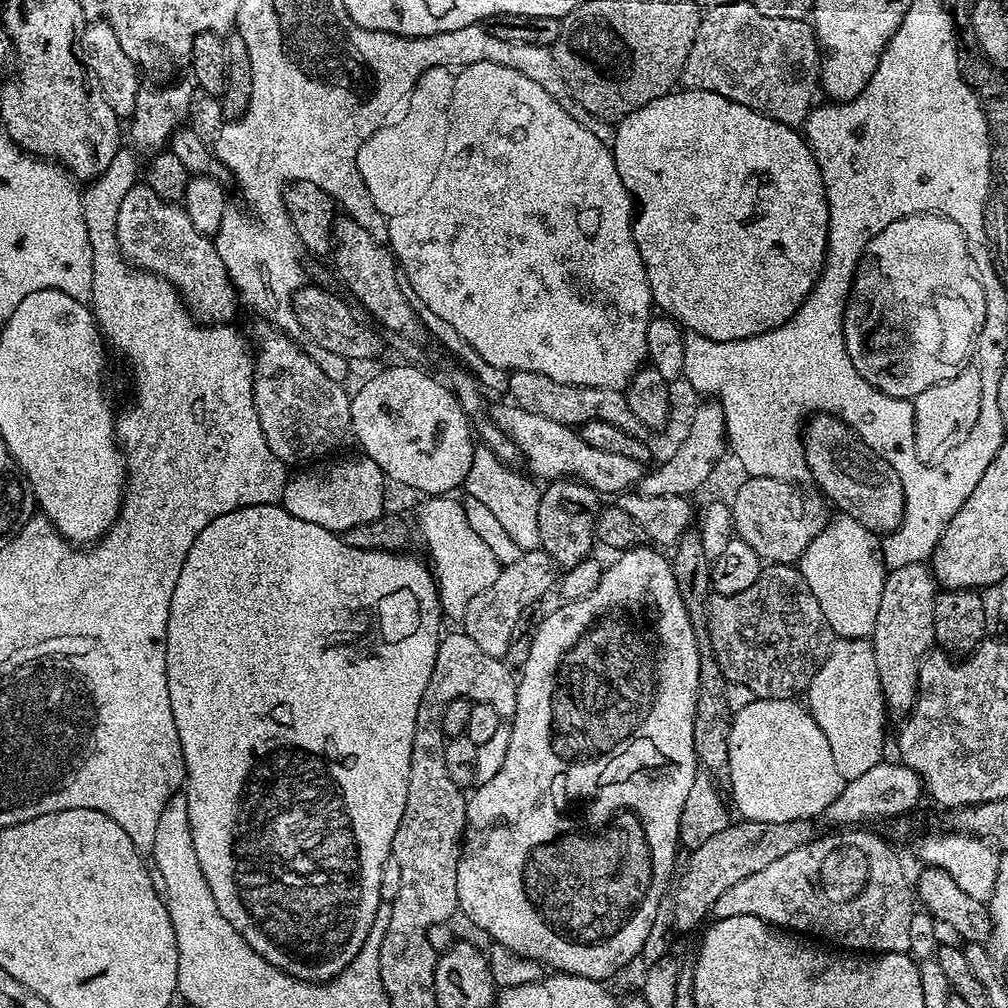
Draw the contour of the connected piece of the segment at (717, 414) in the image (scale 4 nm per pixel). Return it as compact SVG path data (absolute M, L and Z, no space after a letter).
M700 402L692 421L688 424L688 437L680 444L680 449L661 468L649 471L638 485L642 496L686 496L691 497L695 488L700 488L712 476L716 463L723 458L728 448L728 431L724 421L724 407L719 402Z

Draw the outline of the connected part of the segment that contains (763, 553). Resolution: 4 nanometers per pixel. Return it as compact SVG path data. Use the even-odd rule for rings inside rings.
M748 476L737 486L736 493L733 494L732 500L730 499L732 527L738 539L746 542L746 546L750 546L754 550L754 554L760 556L761 561L768 564L795 565L799 561L800 555L810 546L810 542L814 538L818 538L818 534L822 534L822 530L828 525L829 505L819 495L812 496L807 500L802 489L804 488L790 481L762 478L761 476Z

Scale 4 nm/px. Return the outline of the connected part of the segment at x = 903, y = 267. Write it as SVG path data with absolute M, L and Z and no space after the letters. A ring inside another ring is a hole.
M927 210L919 212L898 222L890 222L890 226L882 230L882 234L878 234L868 243L863 260L856 265L856 274L850 285L852 293L844 310L844 345L846 352L850 354L850 362L854 362L854 370L858 370L858 374L862 374L862 378L866 378L870 386L888 389L888 392L898 396L908 396L908 392L920 392L920 388L928 388L932 380L944 380L944 376L952 376L952 372L956 372L960 364L971 365L976 347L980 344L982 322L986 322L984 282L978 268L976 272L976 264L972 261L973 249L960 225L956 224L950 216L937 216L935 212Z

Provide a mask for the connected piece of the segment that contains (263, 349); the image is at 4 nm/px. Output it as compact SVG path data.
M268 326L256 344L254 340L252 378L262 434L274 455L288 466L299 460L316 462L319 456L331 457L331 452L338 451L352 436L352 402L349 393L344 393L345 385L331 380L292 339L291 335Z

